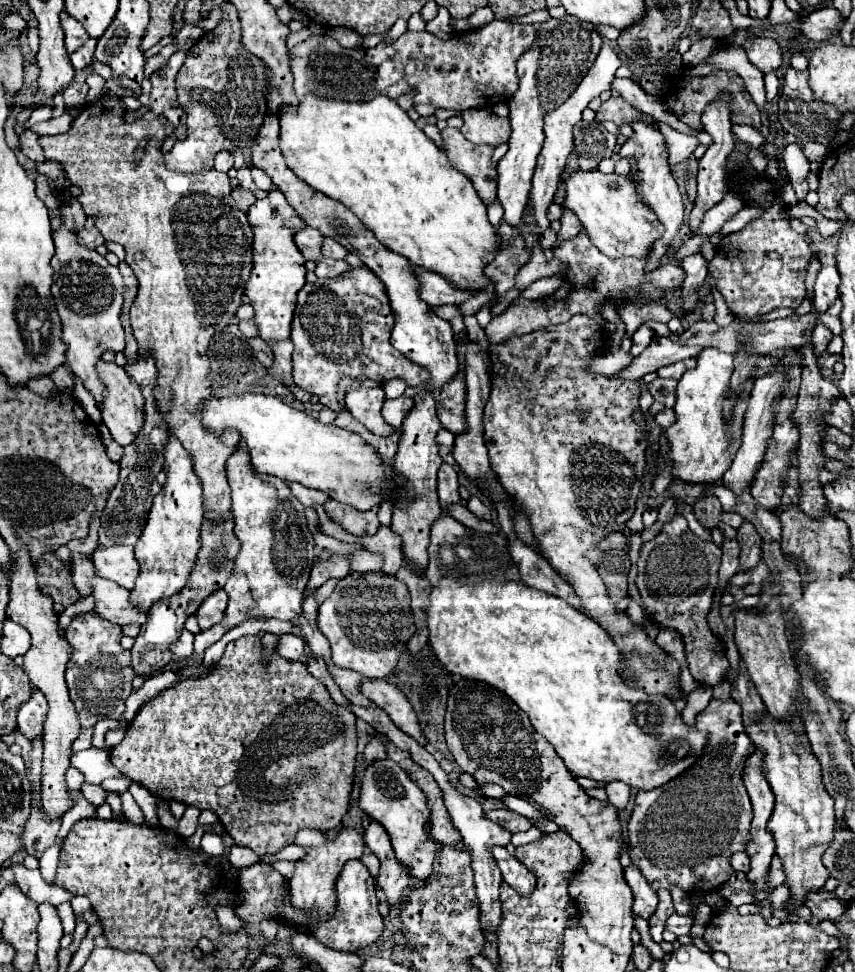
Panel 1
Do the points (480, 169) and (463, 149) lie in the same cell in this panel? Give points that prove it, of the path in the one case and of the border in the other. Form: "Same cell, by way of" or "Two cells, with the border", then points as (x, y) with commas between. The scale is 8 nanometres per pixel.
Same cell, by way of (469, 162)

